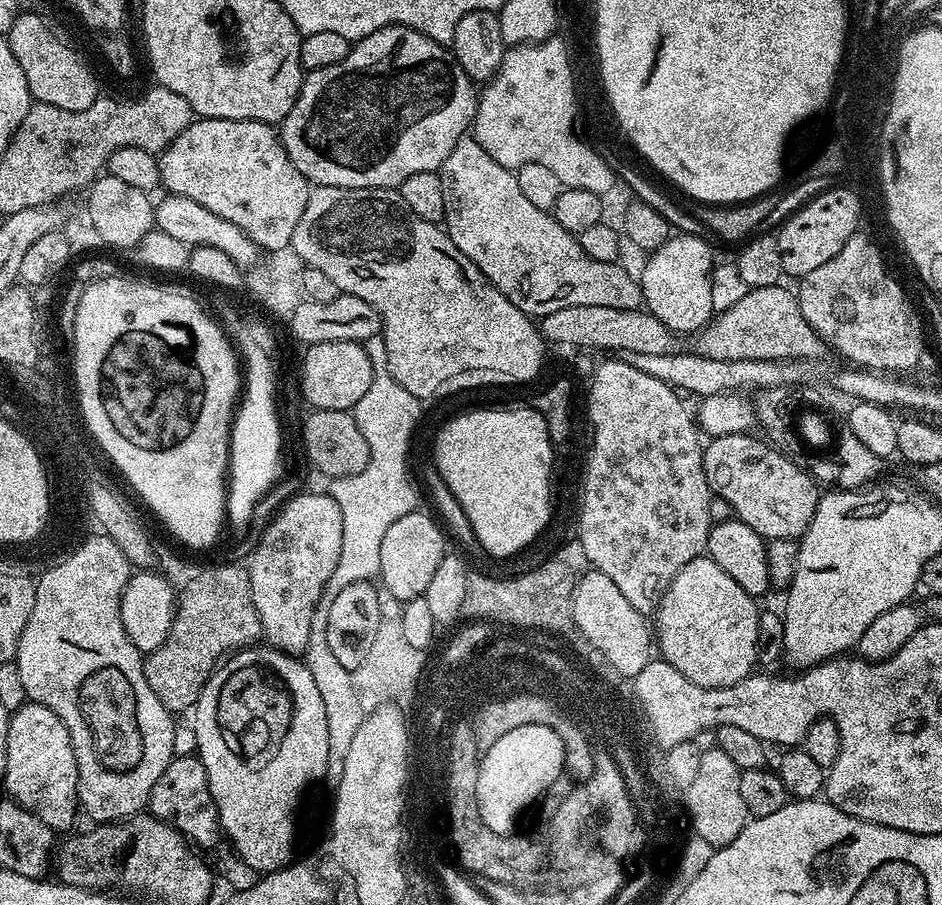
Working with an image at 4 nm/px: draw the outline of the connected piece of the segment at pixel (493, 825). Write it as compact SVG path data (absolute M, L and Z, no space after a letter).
M520 725L512 729L482 756L478 774L477 804L480 807L480 823L490 826L492 832L507 837L516 824L520 812L524 812L565 771L565 750L562 738L549 726Z

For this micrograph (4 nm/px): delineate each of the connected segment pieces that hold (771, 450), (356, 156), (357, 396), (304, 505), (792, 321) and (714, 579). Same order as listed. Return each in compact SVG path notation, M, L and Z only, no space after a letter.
M748 432L711 437L704 444L706 482L715 495L730 502L733 517L746 522L765 541L799 541L814 518L821 489L801 465L800 469L792 461L795 459L791 455L760 440Z
M391 24L382 30L374 30L374 34L355 41L349 47L346 58L338 62L338 66L326 66L326 70L314 70L307 73L290 114L279 125L278 135L284 142L284 149L290 162L294 162L294 166L298 166L300 173L313 185L322 188L334 186L335 188L399 189L400 184L406 182L406 178L410 178L410 174L439 170L446 162L446 158L450 158L450 150L454 150L456 143L471 129L472 120L476 116L478 99L477 89L474 90L472 87L474 87L474 81L464 73L462 66L445 45L434 42L426 34L413 28Z
M335 340L334 342L318 342L309 344L303 349L304 361L300 364L300 388L306 399L312 403L313 409L342 410L343 412L355 409L358 402L362 402L362 394L370 390L372 381L372 367L370 354L366 354L363 343L354 340Z
M301 491L299 496L293 496L284 503L268 529L259 533L257 540L260 541L252 552L252 561L247 561L246 567L254 610L258 610L258 618L262 622L263 639L282 652L303 653L308 647L312 622L317 615L316 603L320 595L325 595L330 574L334 574L334 566L338 566L338 558L342 558L342 510L338 510L338 502L334 502L327 491Z
M783 283L774 286L750 288L744 297L724 311L717 311L708 325L695 333L694 350L699 356L718 358L719 360L811 360L819 362L830 349L824 339L806 322L800 309L797 293L784 288Z
M702 555L686 562L682 570L664 589L664 595L658 601L654 613L654 644L659 655L670 666L690 682L703 688L725 688L742 682L742 678L753 675L756 664L756 647L760 644L760 612L756 609L757 601L718 562L708 555Z

